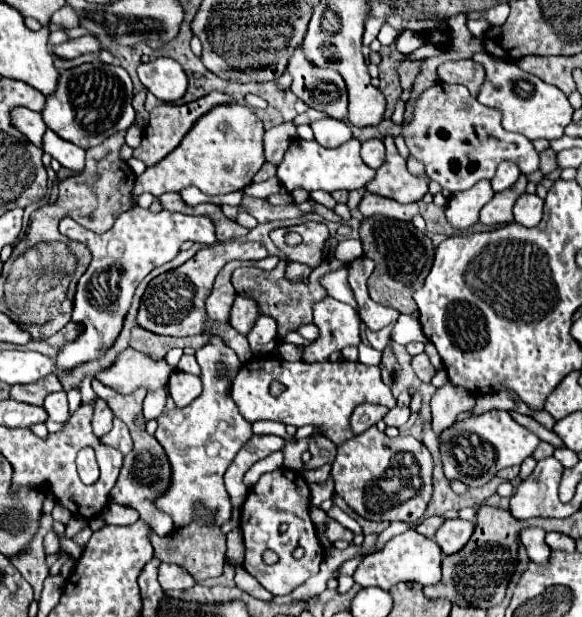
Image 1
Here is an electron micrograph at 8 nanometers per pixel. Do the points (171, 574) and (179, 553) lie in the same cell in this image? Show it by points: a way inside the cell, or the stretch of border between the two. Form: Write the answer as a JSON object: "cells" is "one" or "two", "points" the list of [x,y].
{"cells":"two","points":[[161,562],[179,565],[180,567],[182,567],[182,569],[185,569],[195,579],[195,582]]}

